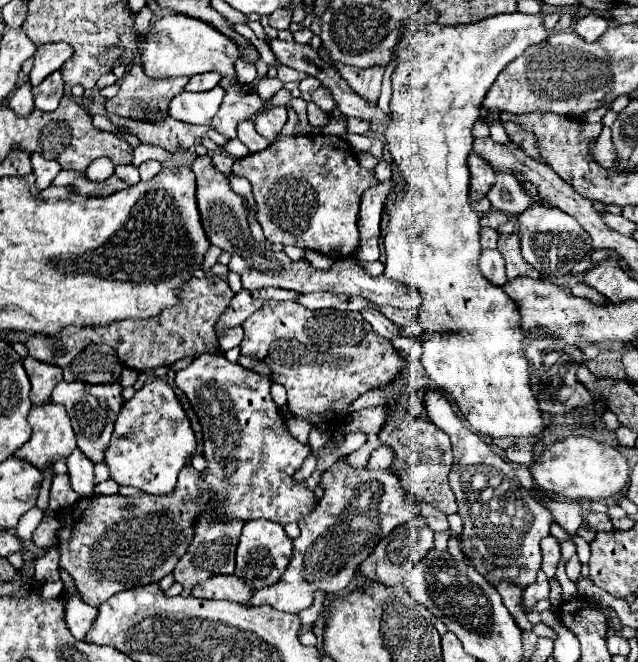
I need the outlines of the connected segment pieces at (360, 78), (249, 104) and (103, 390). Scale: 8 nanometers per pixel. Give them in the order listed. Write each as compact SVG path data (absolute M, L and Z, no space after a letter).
M323 44L319 46L319 56L323 60L327 60L331 66L335 66L339 70L339 74L349 82L349 86L355 88L355 92L359 96L363 96L369 102L377 102L379 98L379 90L381 90L381 80L383 80L383 72L385 66L371 66L371 68L355 68L355 66L347 66L343 62L331 62L329 52L323 48Z
M229 78L221 80L221 86L225 88L225 98L219 108L219 112L213 116L213 126L227 138L237 137L237 124L243 120L253 120L257 112L263 112L270 101L261 100L257 94L247 94L241 90L233 90L233 82Z
M61 382L61 384L57 384L57 388L51 394L51 402L65 406L65 410L71 418L75 436L77 436L77 448L91 462L95 462L95 464L103 462L105 448L109 446L109 440L111 440L111 434L113 434L113 428L115 428L115 422L117 422L117 416L119 416L119 410L123 406L121 384L117 382L117 384L91 386L91 384L81 384L81 382L73 382L73 384Z

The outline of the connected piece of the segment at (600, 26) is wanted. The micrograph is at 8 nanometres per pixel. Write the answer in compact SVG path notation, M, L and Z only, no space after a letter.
M599 14L583 16L583 18L579 18L577 24L575 24L575 32L581 34L581 38L585 38L585 40L589 40L589 42L595 42L607 28L609 28L609 20L605 20L605 18L599 16Z

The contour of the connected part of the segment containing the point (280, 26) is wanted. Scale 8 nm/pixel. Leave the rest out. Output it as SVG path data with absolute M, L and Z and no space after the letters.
M279 8L277 12L271 14L271 26L277 30L287 30L289 18L291 18L291 12L285 12L285 8Z

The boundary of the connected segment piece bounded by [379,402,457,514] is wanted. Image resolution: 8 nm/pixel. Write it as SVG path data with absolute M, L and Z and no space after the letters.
M395 402L387 404L387 422L379 436L381 436L383 444L389 444L395 450L393 470L397 472L405 490L409 494L429 502L433 508L441 510L443 514L457 514L457 500L447 482L449 468L452 468L453 465L449 436L423 418L411 418L409 414L395 418Z

